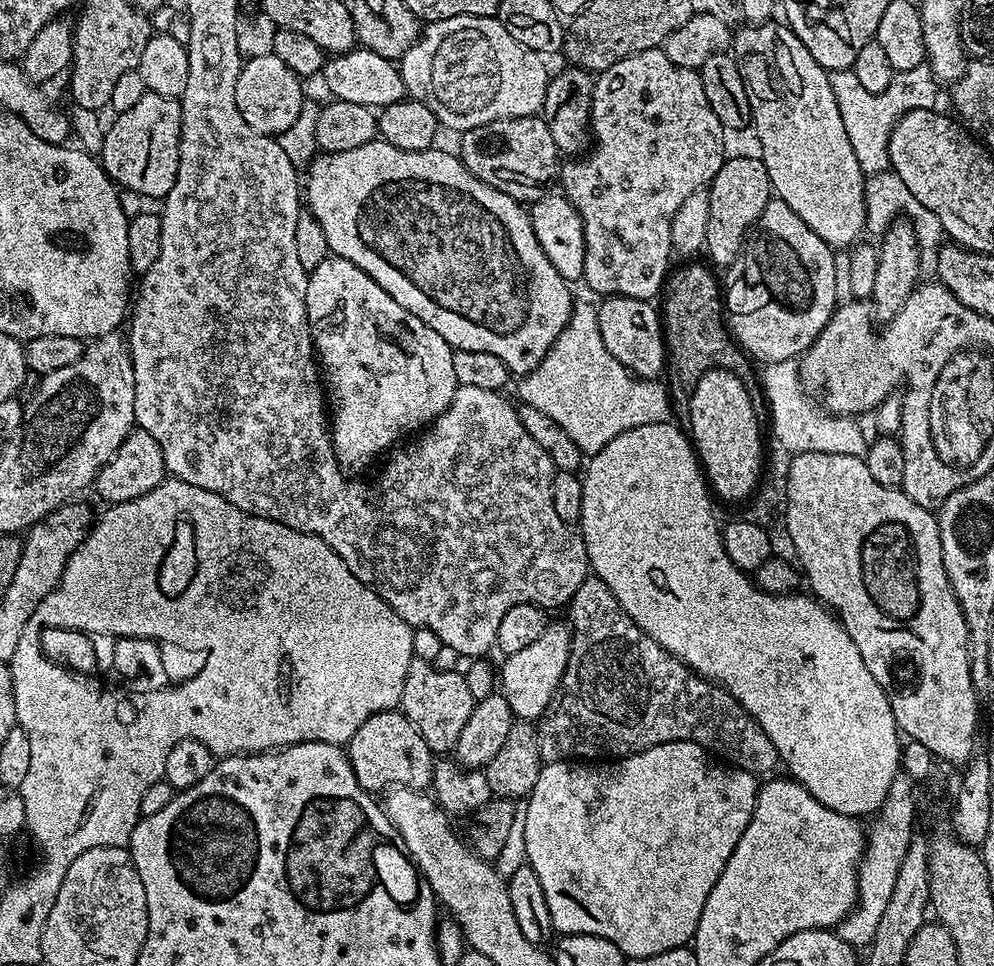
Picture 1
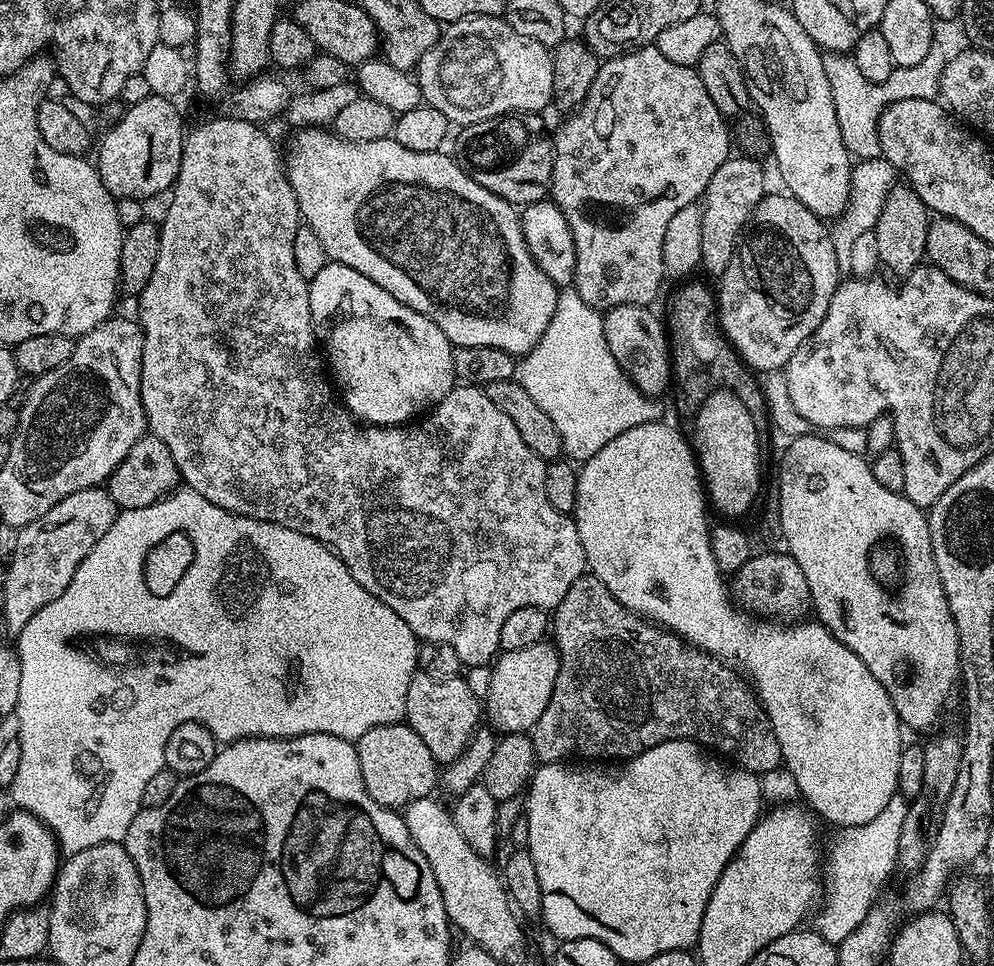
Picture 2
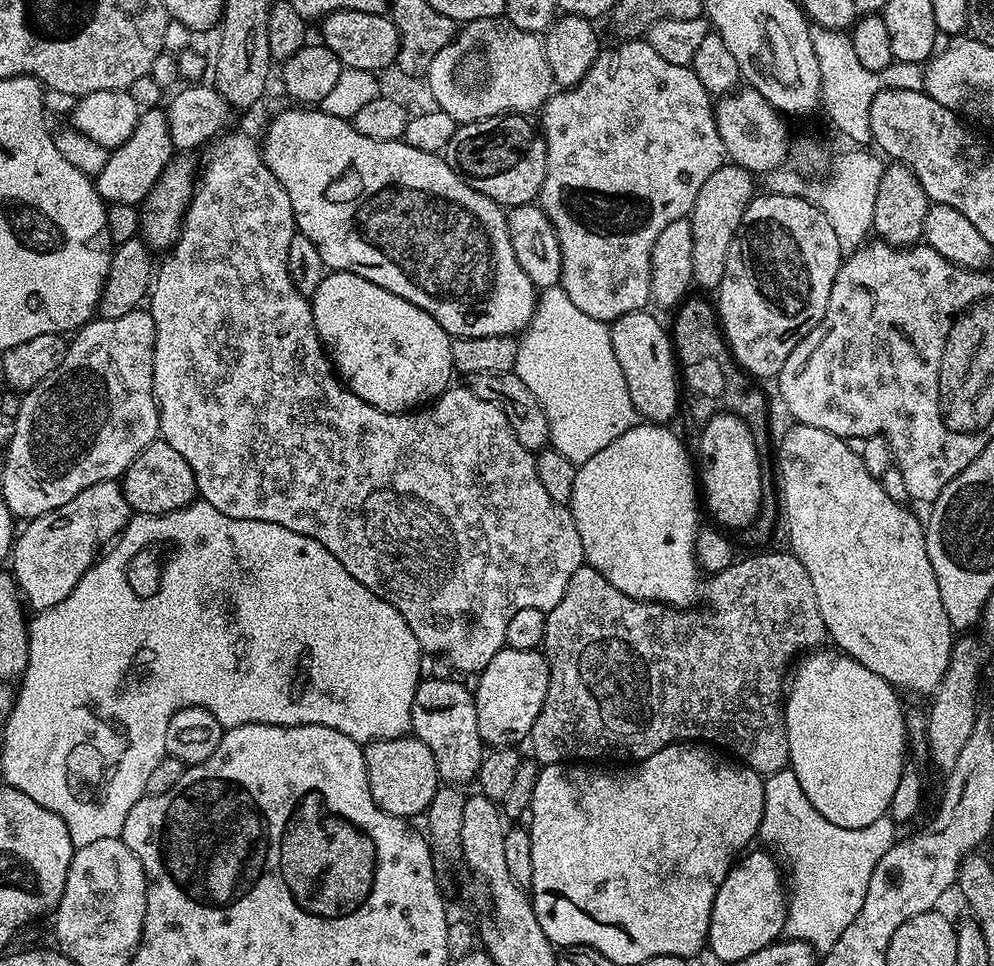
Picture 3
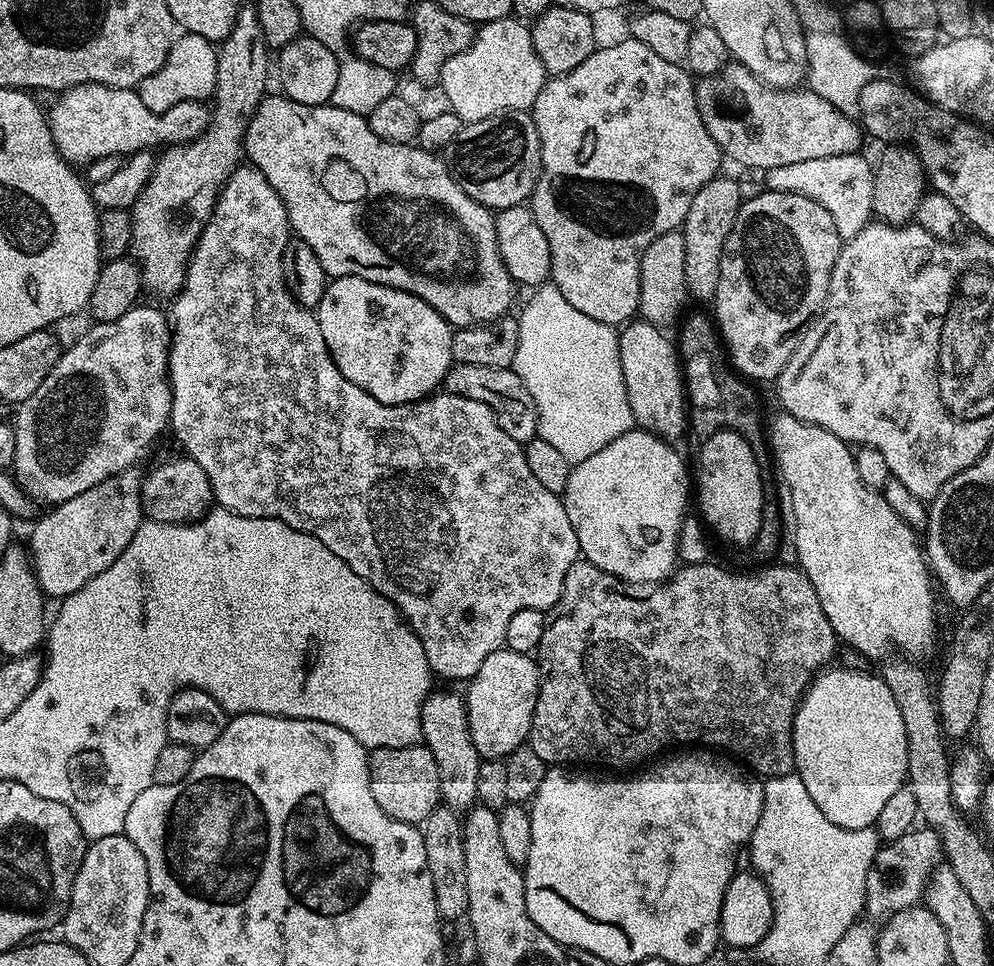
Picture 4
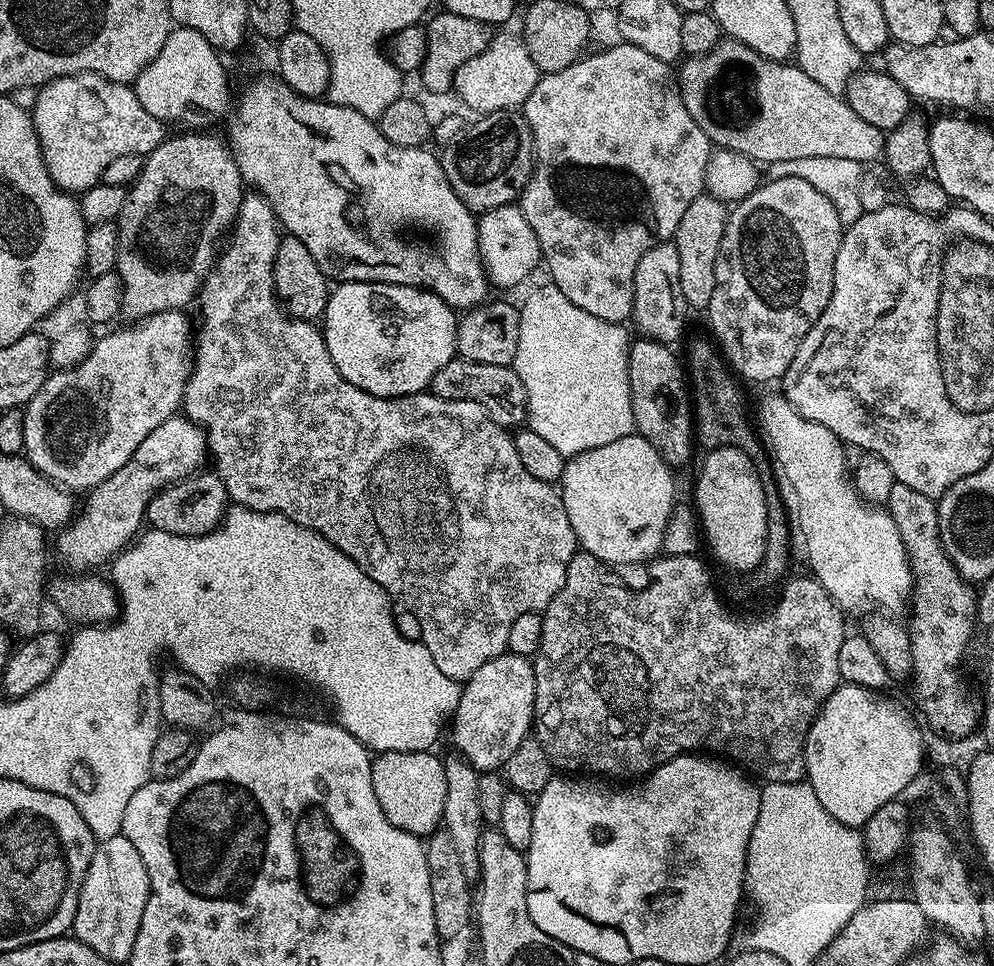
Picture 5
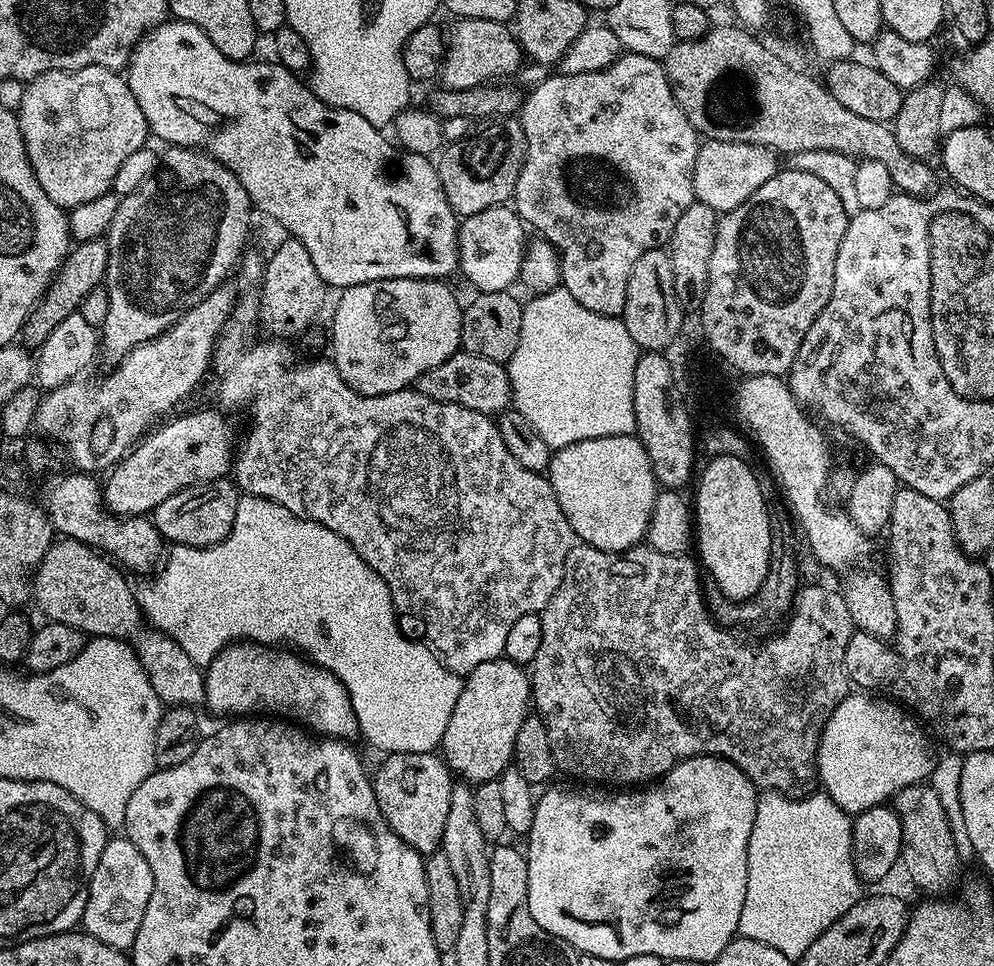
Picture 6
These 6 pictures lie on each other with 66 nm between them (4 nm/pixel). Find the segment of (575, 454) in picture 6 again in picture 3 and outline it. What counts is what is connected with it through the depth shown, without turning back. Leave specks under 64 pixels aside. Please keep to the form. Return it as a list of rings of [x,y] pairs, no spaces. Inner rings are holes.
[[[638,422],[630,430],[626,430],[626,434],[622,434],[622,438],[614,438],[614,442],[610,442],[610,446],[598,450],[598,454],[594,454],[594,458],[579,465],[574,478],[574,494],[570,511],[574,518],[574,526],[578,530],[578,538],[582,538],[582,550],[586,557],[587,567],[598,570],[602,574],[602,578],[606,578],[606,582],[610,582],[610,586],[622,590],[622,594],[626,594],[630,598],[650,600],[653,604],[667,604],[674,608],[687,609],[689,606],[695,605],[692,603],[698,600],[702,592],[702,580],[700,584],[702,572],[696,563],[696,529],[702,524],[701,509],[698,507],[698,472],[694,467],[693,457],[692,460],[688,457],[683,442],[670,429],[671,427],[662,424]]]

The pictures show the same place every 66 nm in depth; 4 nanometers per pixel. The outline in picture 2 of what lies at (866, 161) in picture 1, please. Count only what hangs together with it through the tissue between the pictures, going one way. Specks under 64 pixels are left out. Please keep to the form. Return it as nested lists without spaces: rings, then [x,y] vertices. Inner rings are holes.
[[[936,20],[933,23],[930,52],[915,66],[894,66],[890,78],[881,84],[870,82],[863,77],[851,55],[827,53],[823,60],[826,80],[830,83],[831,96],[834,98],[834,110],[838,117],[838,126],[842,140],[849,155],[859,161],[880,156],[881,142],[878,138],[880,116],[894,101],[907,98],[933,100],[939,95],[942,70],[950,59],[969,51],[971,44],[966,37],[963,22],[955,20]]]

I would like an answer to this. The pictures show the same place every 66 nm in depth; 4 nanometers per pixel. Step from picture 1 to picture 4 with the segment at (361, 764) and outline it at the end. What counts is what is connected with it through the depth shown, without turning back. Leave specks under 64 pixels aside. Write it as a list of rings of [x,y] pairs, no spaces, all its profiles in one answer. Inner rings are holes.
[[[419,743],[405,748],[371,749],[368,752],[368,769],[370,770],[370,791],[374,794],[374,802],[378,802],[378,806],[382,806],[384,813],[398,822],[423,825],[427,816],[441,803],[438,766],[434,762],[434,754],[430,754],[430,750]]]

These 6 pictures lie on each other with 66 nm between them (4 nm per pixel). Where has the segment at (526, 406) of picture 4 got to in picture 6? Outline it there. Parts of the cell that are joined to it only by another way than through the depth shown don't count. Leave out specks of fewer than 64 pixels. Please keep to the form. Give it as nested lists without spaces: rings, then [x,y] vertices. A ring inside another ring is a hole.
[[[463,350],[446,358],[446,362],[434,366],[434,370],[426,370],[426,374],[417,378],[414,388],[426,398],[434,398],[443,404],[457,404],[466,410],[474,410],[493,418],[513,407],[507,367],[490,358],[482,358],[478,354]]]

